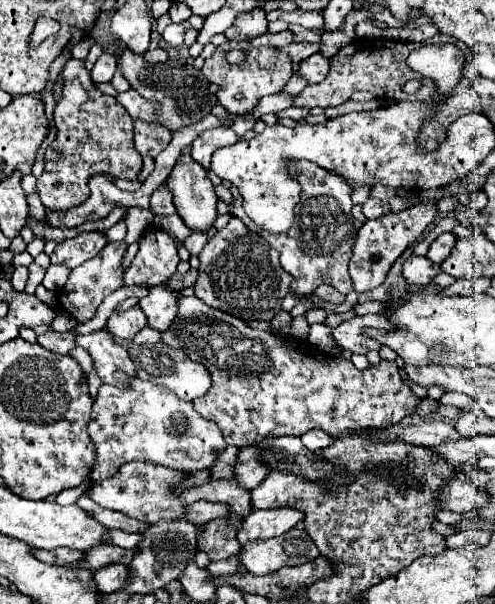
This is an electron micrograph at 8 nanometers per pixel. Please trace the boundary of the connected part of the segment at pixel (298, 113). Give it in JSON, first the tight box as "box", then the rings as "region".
{"box":[277,107,309,121],"region":[[[289,107],[289,109],[285,109],[285,111],[279,111],[277,113],[279,117],[289,117],[289,119],[295,119],[295,121],[301,121],[301,119],[305,119],[307,115],[309,115],[309,109],[303,109],[303,107]]]}

